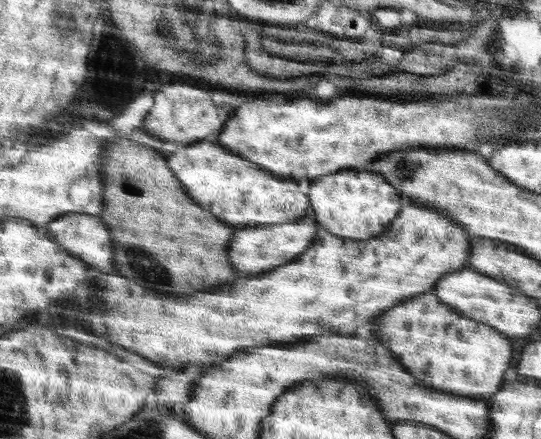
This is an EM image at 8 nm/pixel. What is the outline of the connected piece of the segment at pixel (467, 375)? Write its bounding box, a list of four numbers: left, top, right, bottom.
[372,292,514,399]

